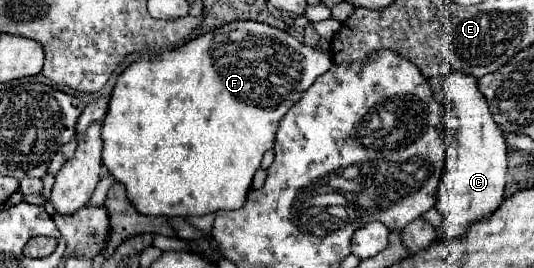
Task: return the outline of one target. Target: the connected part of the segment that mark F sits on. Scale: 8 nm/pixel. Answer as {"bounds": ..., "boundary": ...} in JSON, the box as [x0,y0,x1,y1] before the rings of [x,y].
{"bounds":[101,21,333,217],"boundary":[[[235,21],[223,27],[217,27],[215,31],[209,31],[173,51],[163,51],[159,55],[145,55],[143,59],[129,65],[119,77],[113,87],[113,95],[109,101],[109,111],[103,121],[101,139],[103,139],[103,165],[111,173],[111,177],[125,185],[127,197],[131,197],[131,205],[139,209],[139,213],[147,215],[159,215],[159,217],[199,217],[207,213],[217,211],[233,211],[241,209],[243,201],[247,199],[247,193],[251,189],[251,181],[255,171],[261,167],[263,153],[273,147],[275,131],[281,121],[281,117],[301,99],[305,89],[309,89],[319,75],[323,75],[333,65],[329,53],[321,53],[315,47],[299,43],[295,37],[291,37],[285,31],[279,31],[275,27],[257,23],[257,21]]]}

